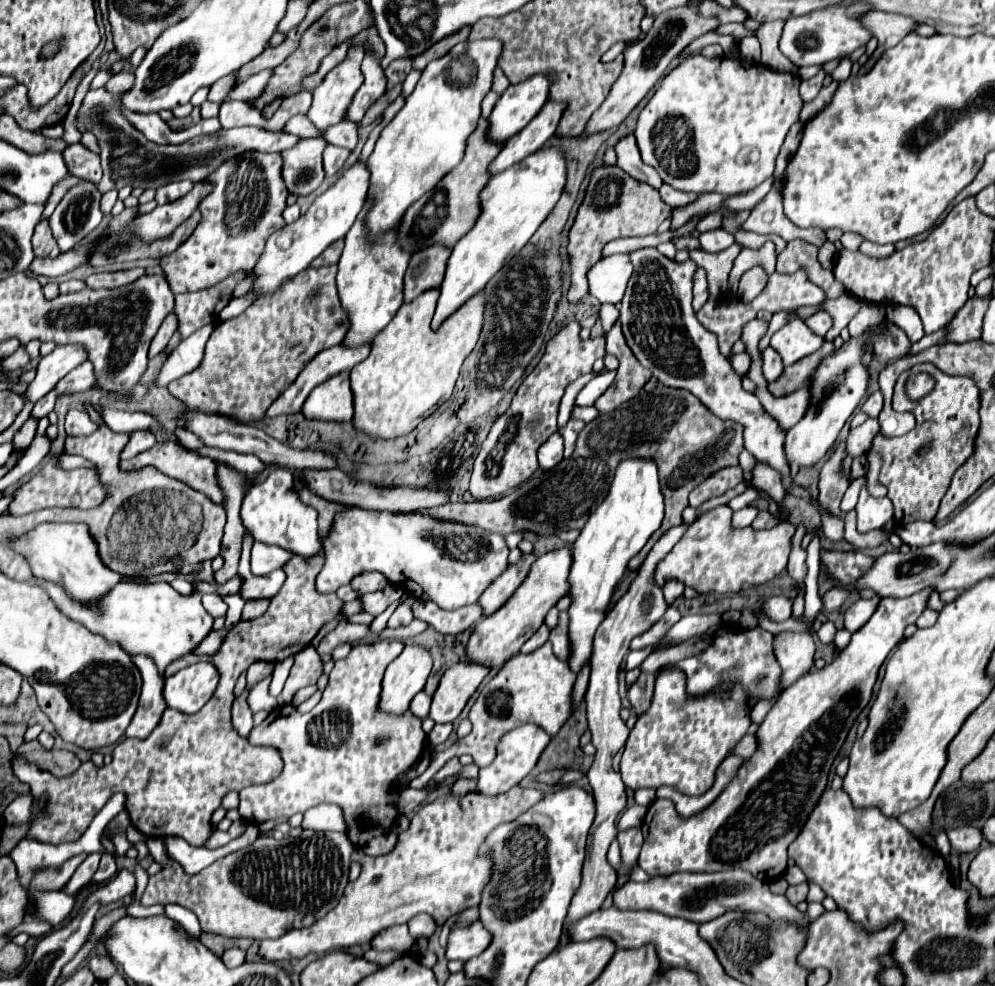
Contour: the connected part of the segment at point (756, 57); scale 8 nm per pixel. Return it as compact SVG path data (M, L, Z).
M743 37L743 39L739 39L739 51L741 51L741 57L745 61L761 63L761 49L759 49L759 41L755 37Z

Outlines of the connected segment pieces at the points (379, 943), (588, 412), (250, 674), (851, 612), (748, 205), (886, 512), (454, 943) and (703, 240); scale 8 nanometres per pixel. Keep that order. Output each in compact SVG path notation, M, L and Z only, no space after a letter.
M393 925L389 929L383 929L373 941L371 947L377 951L393 951L397 955L403 955L411 949L415 939L409 935L407 925Z
M575 405L570 419L581 420L587 424L595 419L595 417L598 417L598 415L599 412L594 406L579 407Z
M257 661L250 665L247 670L246 688L250 691L259 681L263 680L269 674L272 674L274 670L274 663Z
M879 597L855 601L845 611L845 629L849 629L851 633L855 633L859 627L863 627L869 621L869 617L873 615L873 611L877 609L877 603L879 603Z
M773 176L765 180L753 190L728 197L724 206L736 211L751 210L771 190L774 183Z
M865 489L859 495L857 503L857 529L861 533L869 529L883 527L889 519L893 519L893 505L889 499L875 499Z
M475 921L469 927L455 927L449 935L445 957L449 961L459 959L465 963L481 955L489 947L489 941L493 941L493 937L485 927L481 927L481 921Z
M722 228L701 233L698 239L701 247L709 253L726 249L735 242L734 236Z

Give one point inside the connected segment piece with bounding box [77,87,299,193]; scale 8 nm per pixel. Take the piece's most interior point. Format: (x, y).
(128, 158)

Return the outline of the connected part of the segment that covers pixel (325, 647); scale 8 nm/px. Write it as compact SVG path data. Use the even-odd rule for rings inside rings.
M343 621L339 623L331 633L327 633L321 643L317 645L317 653L331 653L335 647L343 645L343 643L355 643L361 641L369 635L369 627L367 625L357 625L357 623L349 623Z

